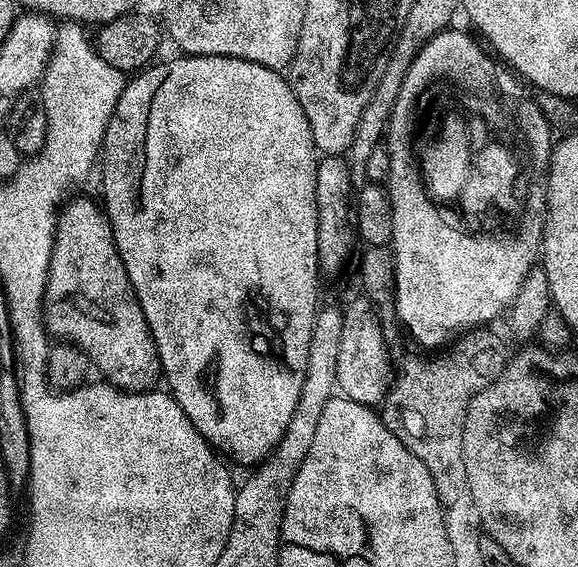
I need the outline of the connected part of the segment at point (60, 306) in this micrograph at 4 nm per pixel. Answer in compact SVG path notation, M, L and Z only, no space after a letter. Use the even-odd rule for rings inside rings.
M92 200L73 206L71 213L65 217L65 223L57 229L56 245L52 247L52 268L47 274L49 298L46 302L46 322L53 335L61 334L61 339L83 347L95 369L97 366L111 385L137 392L151 390L162 374L156 341L146 324L142 304L138 304L138 296L126 276L126 268L118 256L108 215L97 203L96 206Z

